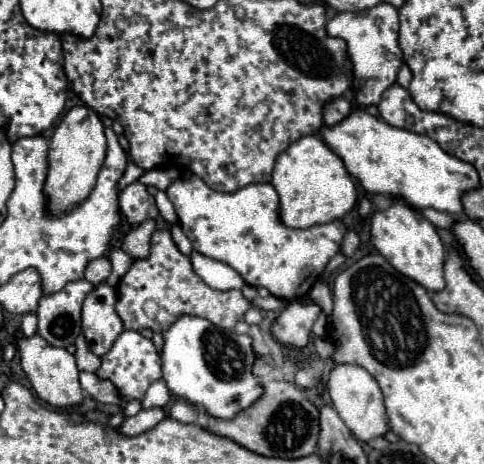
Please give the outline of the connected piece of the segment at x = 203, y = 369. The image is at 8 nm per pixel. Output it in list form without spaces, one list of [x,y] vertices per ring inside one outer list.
[[[179,317],[165,333],[163,381],[177,399],[203,407],[209,417],[233,419],[239,411],[251,407],[261,395],[263,385],[253,375],[257,353],[249,335],[225,331],[201,317]]]

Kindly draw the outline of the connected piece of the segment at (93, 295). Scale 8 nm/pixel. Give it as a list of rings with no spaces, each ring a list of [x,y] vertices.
[[[99,283],[83,301],[83,335],[87,347],[97,355],[105,355],[113,341],[123,331],[121,319],[115,313],[115,287]]]

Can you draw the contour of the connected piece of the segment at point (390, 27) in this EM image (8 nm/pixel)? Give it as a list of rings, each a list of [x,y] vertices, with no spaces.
[[[377,5],[361,13],[337,13],[327,21],[327,35],[347,43],[347,57],[353,63],[353,93],[359,105],[377,105],[383,91],[395,83],[397,71],[403,65],[403,53],[397,45],[399,19],[393,5]]]

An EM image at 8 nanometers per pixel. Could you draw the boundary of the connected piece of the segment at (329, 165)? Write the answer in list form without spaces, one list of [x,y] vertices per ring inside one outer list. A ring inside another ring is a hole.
[[[317,135],[301,137],[277,157],[271,185],[279,195],[279,219],[285,227],[293,229],[341,219],[357,203],[357,189],[343,161]]]

